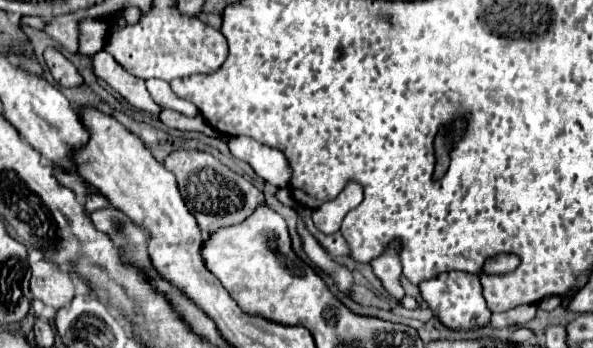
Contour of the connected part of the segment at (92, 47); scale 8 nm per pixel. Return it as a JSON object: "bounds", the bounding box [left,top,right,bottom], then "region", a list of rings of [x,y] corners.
{"bounds":[79,20,109,56],"region":[[[83,20],[81,22],[81,36],[79,36],[79,50],[81,54],[93,56],[97,54],[107,40],[109,22],[105,20]]]}

